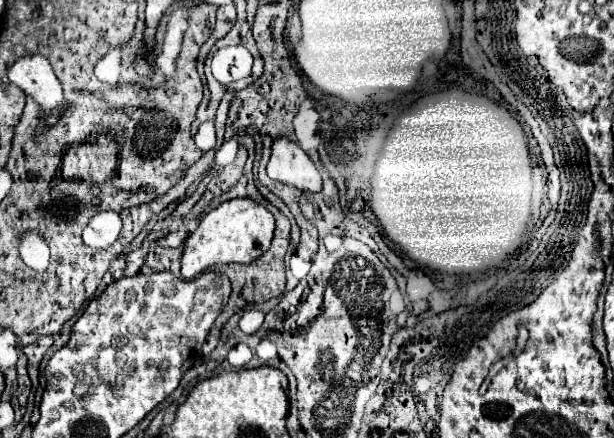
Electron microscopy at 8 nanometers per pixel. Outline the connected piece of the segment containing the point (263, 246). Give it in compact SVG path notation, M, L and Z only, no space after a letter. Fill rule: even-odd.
M234 198L220 204L216 210L210 210L198 228L186 238L182 252L182 276L192 280L214 264L250 264L260 258L272 242L274 236L274 216L250 198Z

